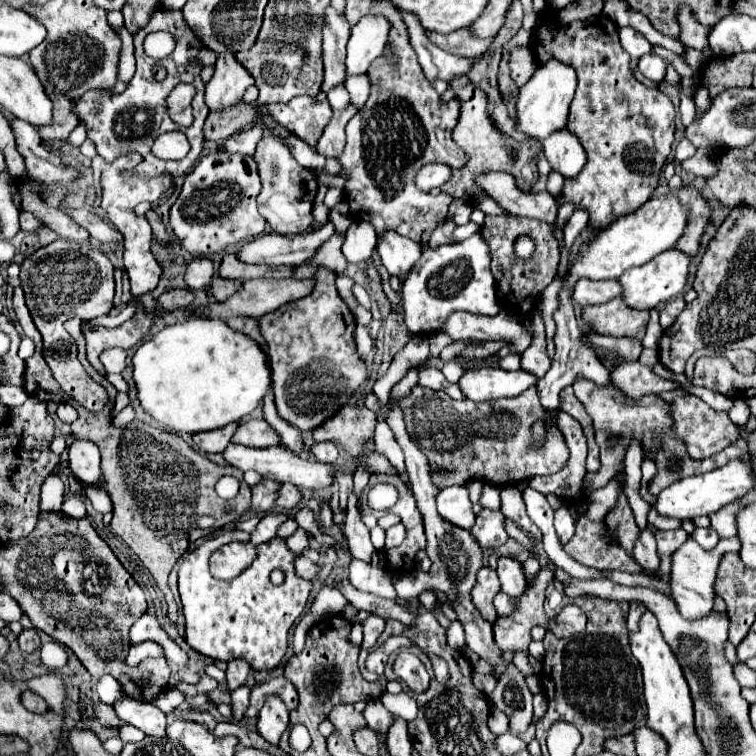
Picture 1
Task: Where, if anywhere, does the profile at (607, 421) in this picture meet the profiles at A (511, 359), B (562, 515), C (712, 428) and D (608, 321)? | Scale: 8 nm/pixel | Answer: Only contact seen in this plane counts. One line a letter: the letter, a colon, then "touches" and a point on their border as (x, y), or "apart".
A: apart
B: apart
C: touches (684, 443)
D: apart

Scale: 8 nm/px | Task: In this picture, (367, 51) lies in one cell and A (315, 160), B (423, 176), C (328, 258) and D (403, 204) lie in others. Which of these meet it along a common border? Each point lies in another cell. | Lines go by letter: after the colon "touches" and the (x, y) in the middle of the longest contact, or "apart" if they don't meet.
A: apart
B: apart
C: apart
D: touches (389, 25)

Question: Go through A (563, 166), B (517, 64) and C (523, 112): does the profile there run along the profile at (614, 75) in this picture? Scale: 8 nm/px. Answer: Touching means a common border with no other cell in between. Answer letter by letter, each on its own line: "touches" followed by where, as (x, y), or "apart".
A: touches (582, 148)
B: touches (533, 54)
C: touches (576, 81)

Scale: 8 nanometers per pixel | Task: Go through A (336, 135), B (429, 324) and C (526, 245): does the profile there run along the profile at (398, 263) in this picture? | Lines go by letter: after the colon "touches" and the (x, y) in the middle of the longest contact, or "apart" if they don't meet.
A: apart
B: touches (414, 263)
C: apart

